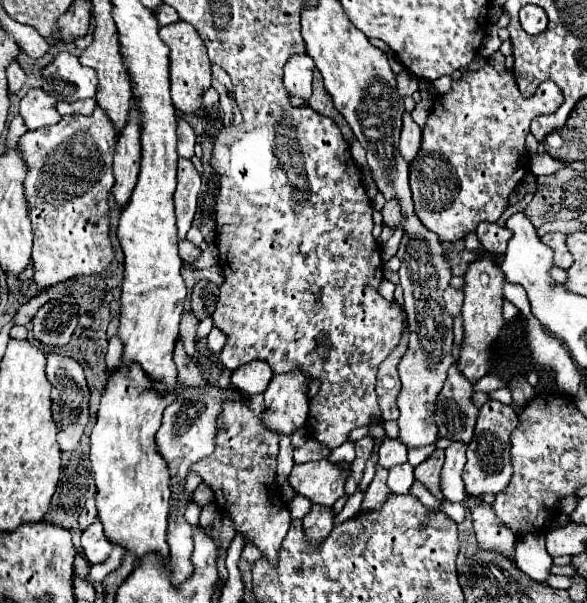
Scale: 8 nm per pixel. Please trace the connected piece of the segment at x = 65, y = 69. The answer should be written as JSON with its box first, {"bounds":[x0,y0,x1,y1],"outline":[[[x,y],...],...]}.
{"bounds":[42,53,96,101],"outline":[[[58,53],[42,69],[42,89],[58,101],[76,101],[96,95],[96,73],[80,65],[78,57],[70,53]]]}

